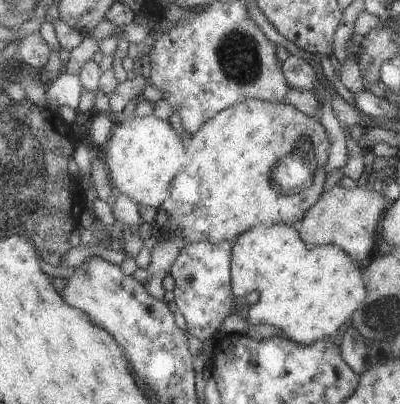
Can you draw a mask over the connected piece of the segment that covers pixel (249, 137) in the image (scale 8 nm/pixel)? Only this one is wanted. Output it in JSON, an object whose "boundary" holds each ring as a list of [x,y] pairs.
{"boundary":[[[255,98],[242,99],[240,102],[235,102],[226,108],[223,108],[218,115],[211,116],[207,122],[199,128],[198,131],[188,133],[184,131],[182,133],[185,140],[185,147],[189,152],[191,162],[181,175],[178,175],[171,184],[171,195],[166,199],[166,202],[158,209],[158,216],[154,218],[151,223],[143,223],[139,228],[142,238],[144,239],[145,246],[152,252],[153,248],[158,244],[158,241],[165,235],[164,232],[168,232],[170,229],[178,229],[178,234],[182,234],[186,237],[190,243],[196,241],[206,241],[209,243],[215,243],[218,241],[230,241],[234,236],[242,234],[249,228],[256,225],[293,225],[294,222],[301,220],[308,210],[314,206],[314,202],[319,200],[320,192],[322,192],[322,182],[324,180],[324,166],[326,162],[326,146],[328,146],[328,140],[326,140],[326,132],[324,128],[320,126],[320,119],[318,116],[306,116],[295,107],[282,101],[265,101]]]}

